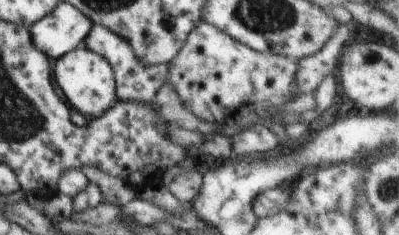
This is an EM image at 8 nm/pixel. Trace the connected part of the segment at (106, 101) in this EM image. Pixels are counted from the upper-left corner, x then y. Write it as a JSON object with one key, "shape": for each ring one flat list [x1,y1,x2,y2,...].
{"shape":[[83,44,57,60,54,66,54,78,61,86,66,100,89,120,102,116,119,100,111,64,103,56,92,52]]}

